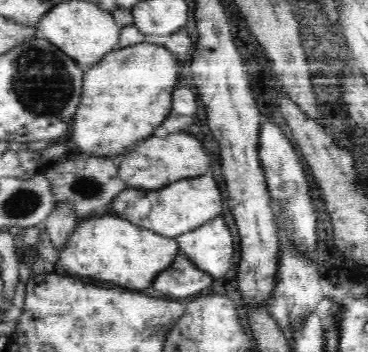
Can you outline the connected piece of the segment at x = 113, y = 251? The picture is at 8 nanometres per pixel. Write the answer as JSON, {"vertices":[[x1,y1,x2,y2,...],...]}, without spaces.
{"vertices":[[109,213,78,223,70,240,70,246,60,252,58,265,66,274,82,281,108,282,128,290,153,288,158,276,170,270,181,254,181,246,175,237,165,237,138,226,134,220,126,220]]}

